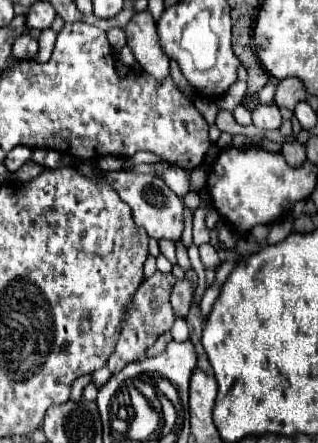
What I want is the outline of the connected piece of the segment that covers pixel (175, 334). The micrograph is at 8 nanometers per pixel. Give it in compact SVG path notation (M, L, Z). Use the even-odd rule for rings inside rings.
M177 317L170 332L172 333L173 340L177 342L187 340L189 338L189 329L186 319Z

